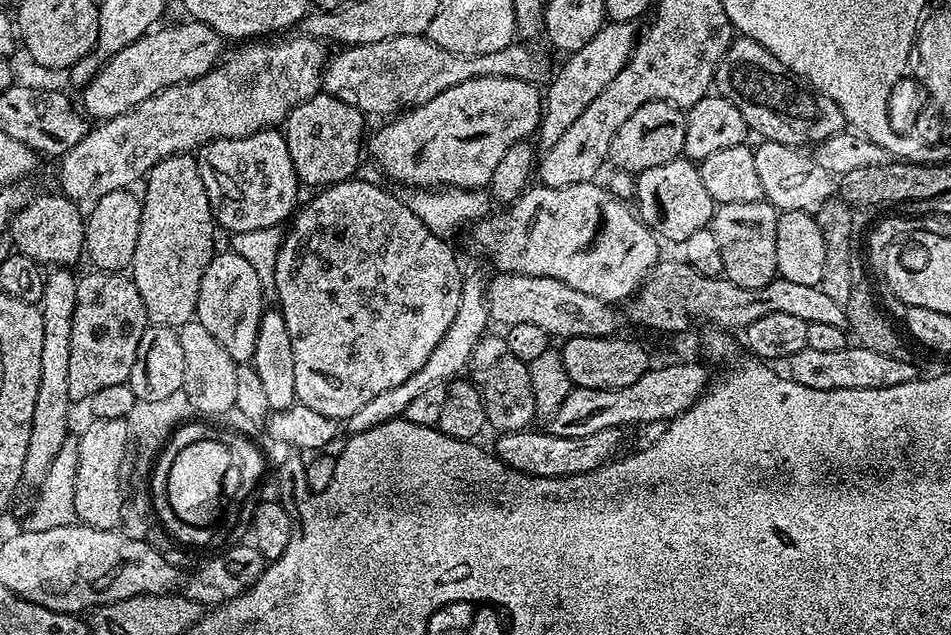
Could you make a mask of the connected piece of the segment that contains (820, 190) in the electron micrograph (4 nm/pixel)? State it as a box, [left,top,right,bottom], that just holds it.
[752,139,834,214]

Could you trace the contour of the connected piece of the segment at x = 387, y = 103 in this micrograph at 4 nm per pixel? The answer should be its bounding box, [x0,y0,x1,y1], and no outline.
[322,35,548,118]

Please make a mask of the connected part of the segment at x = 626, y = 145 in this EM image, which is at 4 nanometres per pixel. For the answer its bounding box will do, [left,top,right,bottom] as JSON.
[608,100,686,174]

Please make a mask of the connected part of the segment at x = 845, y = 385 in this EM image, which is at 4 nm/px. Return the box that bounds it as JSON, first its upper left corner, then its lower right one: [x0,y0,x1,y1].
[786,346,918,390]

